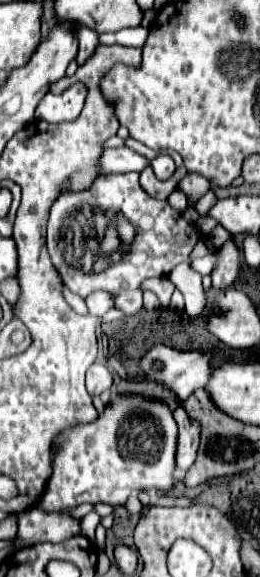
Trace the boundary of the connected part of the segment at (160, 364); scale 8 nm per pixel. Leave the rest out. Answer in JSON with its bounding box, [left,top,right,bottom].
[142,345,214,399]

